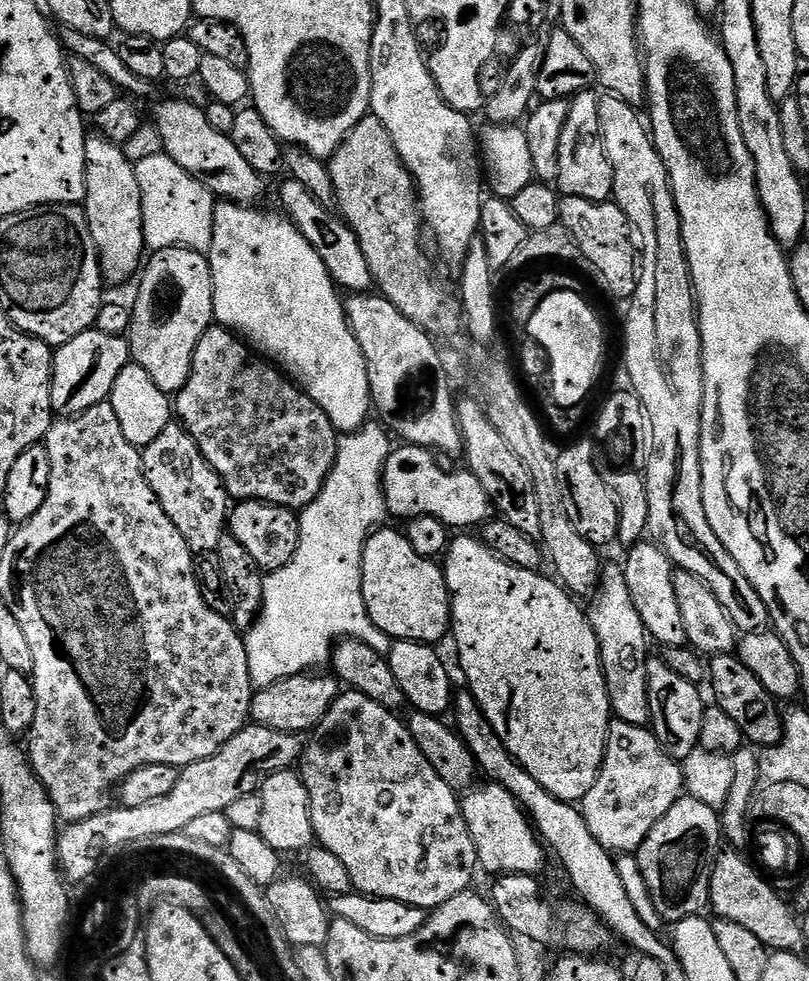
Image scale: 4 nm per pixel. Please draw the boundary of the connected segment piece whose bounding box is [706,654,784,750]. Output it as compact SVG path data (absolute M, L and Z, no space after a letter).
M716 654L711 660L706 672L710 677L710 684L712 680L712 692L716 695L715 707L726 710L726 714L730 714L734 722L738 722L738 730L742 730L745 741L749 745L760 750L775 746L782 738L784 721L782 708L776 697L768 693L766 686L762 686L762 682L758 682L758 678L754 678L754 674L746 670L746 666L742 666L739 656Z

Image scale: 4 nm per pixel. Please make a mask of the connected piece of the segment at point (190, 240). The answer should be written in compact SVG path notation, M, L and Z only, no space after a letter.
M166 155L146 158L136 165L138 186L142 190L142 222L144 243L152 252L167 248L189 248L207 253L214 238L214 214L217 201L212 191L198 178L186 174L178 162Z

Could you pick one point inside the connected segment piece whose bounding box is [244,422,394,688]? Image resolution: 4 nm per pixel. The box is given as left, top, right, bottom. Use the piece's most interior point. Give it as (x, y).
(315, 601)

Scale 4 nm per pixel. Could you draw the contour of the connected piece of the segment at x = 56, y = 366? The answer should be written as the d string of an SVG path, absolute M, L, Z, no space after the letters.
M89 330L78 334L70 342L59 345L52 357L52 410L57 417L67 418L77 416L90 406L98 406L105 403L111 397L112 387L118 378L118 374L130 362L130 344L124 336L111 336L95 330Z

